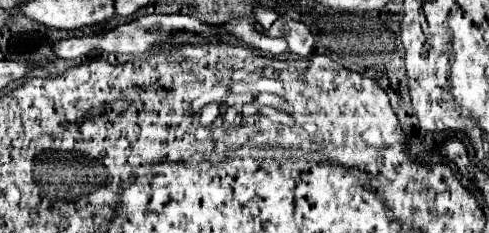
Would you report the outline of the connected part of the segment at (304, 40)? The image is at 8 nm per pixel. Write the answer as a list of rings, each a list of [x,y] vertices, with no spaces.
[[[279,17],[267,31],[261,29],[259,25],[255,25],[255,29],[259,29],[259,33],[263,33],[267,37],[285,39],[289,51],[299,57],[307,57],[313,47],[313,33],[309,31],[309,27],[305,23],[293,21],[289,17]]]

